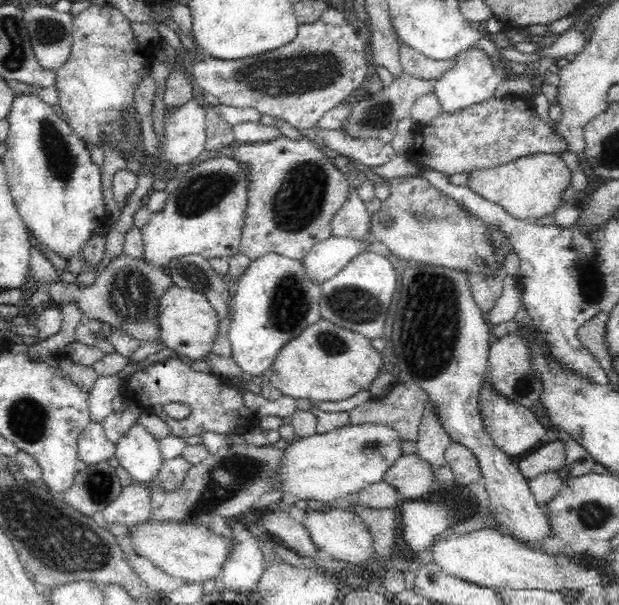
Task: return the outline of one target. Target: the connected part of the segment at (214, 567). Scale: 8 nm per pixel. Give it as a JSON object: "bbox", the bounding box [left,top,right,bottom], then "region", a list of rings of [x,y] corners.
{"bbox":[127,518,231,584],"region":[[[150,518],[135,527],[127,527],[127,531],[130,532],[129,541],[138,554],[145,556],[165,574],[186,583],[202,584],[208,579],[219,580],[221,567],[231,553],[230,537],[215,534],[207,525],[187,525]]]}

